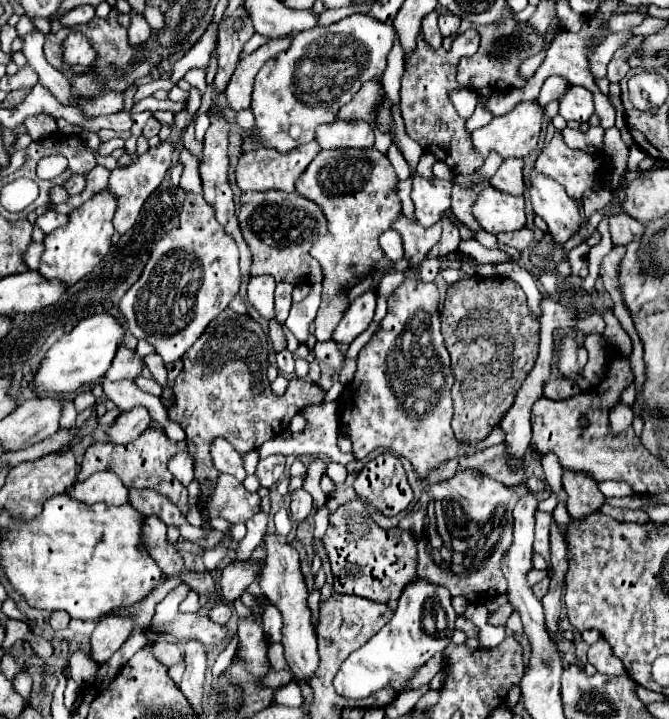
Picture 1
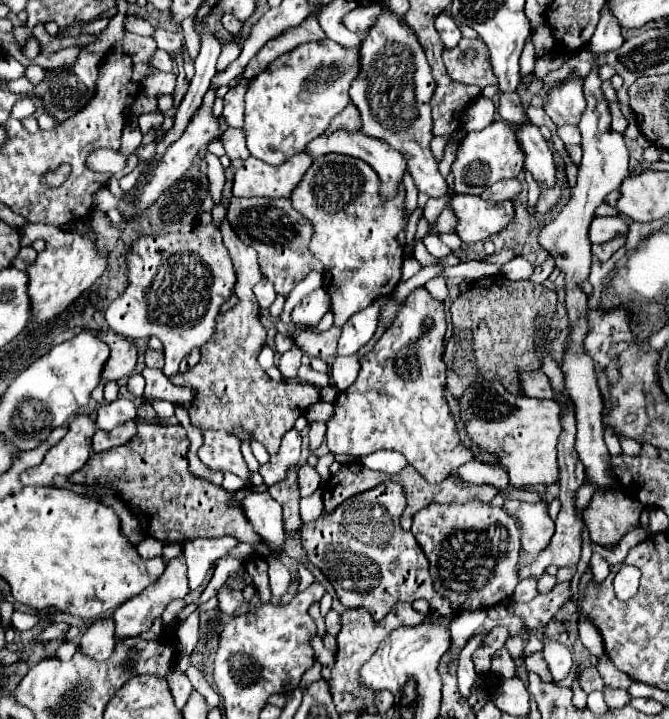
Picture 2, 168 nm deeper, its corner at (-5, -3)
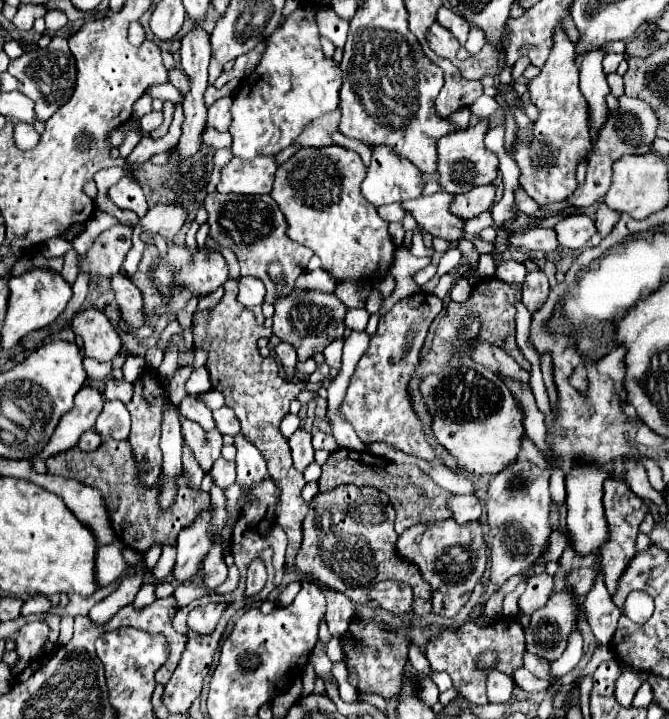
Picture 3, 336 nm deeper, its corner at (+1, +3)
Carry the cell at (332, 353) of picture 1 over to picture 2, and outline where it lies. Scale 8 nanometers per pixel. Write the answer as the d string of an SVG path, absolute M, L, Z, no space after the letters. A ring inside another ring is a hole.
M298 326L290 332L290 338L308 356L312 356L312 358L316 356L316 358L322 358L322 360L328 360L328 358L332 360L334 352L336 352L336 342L340 338L340 332L342 330L338 326L332 326L326 332L316 332L312 326Z

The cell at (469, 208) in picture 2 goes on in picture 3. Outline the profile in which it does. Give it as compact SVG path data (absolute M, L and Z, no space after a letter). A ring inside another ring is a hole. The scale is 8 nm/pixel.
M440 190L432 196L420 196L416 200L402 202L402 208L412 212L414 220L432 236L444 238L448 242L458 242L464 238L464 224L466 220L452 214L450 206L454 196Z

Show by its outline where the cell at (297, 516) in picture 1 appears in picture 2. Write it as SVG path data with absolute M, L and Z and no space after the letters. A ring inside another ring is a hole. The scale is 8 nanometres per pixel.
M302 464L298 468L298 482L300 482L300 494L302 496L310 496L310 494L314 494L318 490L320 476L318 476L318 472L316 472L314 466Z

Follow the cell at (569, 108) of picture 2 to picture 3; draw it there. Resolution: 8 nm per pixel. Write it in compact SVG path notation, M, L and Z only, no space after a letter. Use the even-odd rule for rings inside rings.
M560 28L554 34L554 48L548 56L548 62L542 66L542 72L528 82L528 92L532 104L540 110L540 118L534 124L534 142L532 148L514 144L516 150L512 158L520 166L520 184L526 194L536 200L540 206L548 206L570 196L576 182L576 164L580 156L588 156L592 150L588 136L588 106L584 104L578 90L578 66L576 66L576 48L564 36Z

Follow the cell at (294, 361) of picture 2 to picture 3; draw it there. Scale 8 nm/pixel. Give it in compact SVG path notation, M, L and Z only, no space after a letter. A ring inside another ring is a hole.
M286 342L278 344L278 346L274 348L274 354L276 354L276 358L280 360L280 364L282 364L284 368L294 368L296 362L298 362L298 354L296 354L296 350L292 348L292 344L286 344Z

